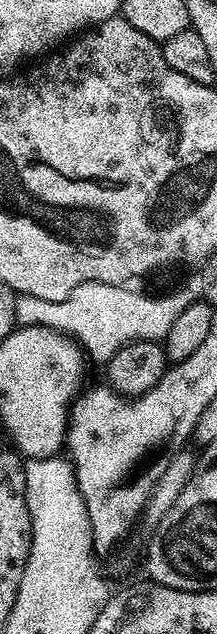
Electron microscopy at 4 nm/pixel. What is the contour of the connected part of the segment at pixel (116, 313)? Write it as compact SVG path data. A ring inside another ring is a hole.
M87 282L78 284L66 300L38 300L38 296L19 295L16 299L16 326L49 326L75 338L86 349L87 355L100 364L107 364L112 357L132 342L155 342L170 332L170 324L194 300L194 294L180 290L165 298L151 298L128 290L127 285Z

